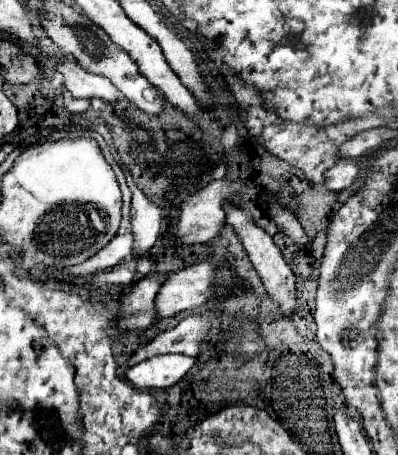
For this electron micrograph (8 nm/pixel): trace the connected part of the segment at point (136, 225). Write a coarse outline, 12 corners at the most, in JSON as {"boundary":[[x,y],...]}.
{"boundary":[[133,192],[135,258],[149,252],[161,228],[161,208]]}

